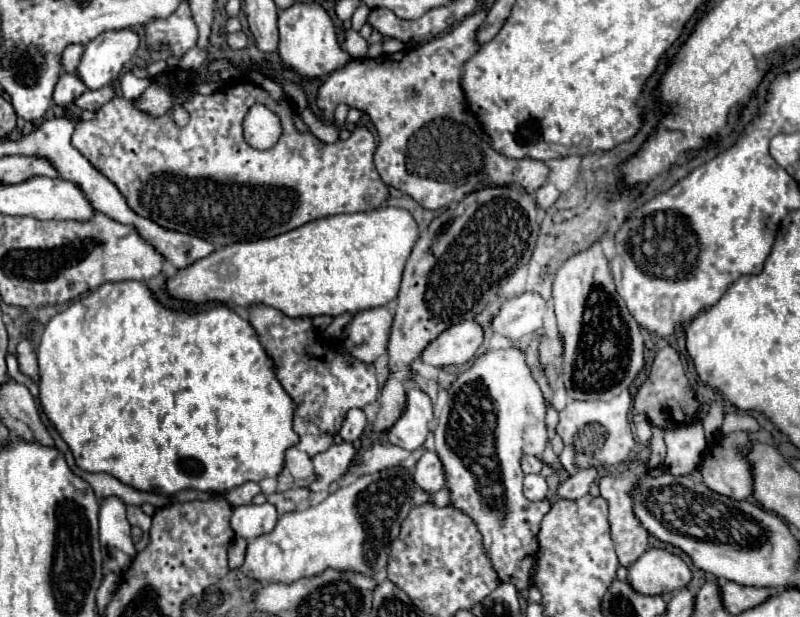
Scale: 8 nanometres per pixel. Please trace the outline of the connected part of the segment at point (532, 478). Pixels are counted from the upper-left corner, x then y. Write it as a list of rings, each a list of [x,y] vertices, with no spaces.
[[[526,475],[524,477],[524,495],[530,501],[544,499],[546,491],[548,491],[548,485],[546,485],[546,481],[544,481],[542,475]]]

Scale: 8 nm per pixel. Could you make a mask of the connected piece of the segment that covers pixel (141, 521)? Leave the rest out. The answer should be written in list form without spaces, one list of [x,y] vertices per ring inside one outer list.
[[[126,505],[126,515],[128,515],[128,523],[130,525],[138,525],[142,531],[144,531],[144,537],[142,537],[142,543],[140,543],[140,549],[146,547],[146,539],[148,539],[148,531],[150,531],[150,523],[152,519],[136,505]]]

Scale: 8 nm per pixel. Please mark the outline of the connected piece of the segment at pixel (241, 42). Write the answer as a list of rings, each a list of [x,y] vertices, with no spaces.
[[[242,31],[238,33],[228,33],[226,35],[226,43],[230,49],[244,49],[246,47],[246,35]]]

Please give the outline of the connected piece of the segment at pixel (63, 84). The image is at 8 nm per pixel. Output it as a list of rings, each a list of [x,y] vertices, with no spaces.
[[[62,73],[56,87],[54,87],[54,103],[60,107],[68,107],[72,105],[72,101],[82,95],[88,87],[84,85],[84,81],[78,75],[72,73]]]

